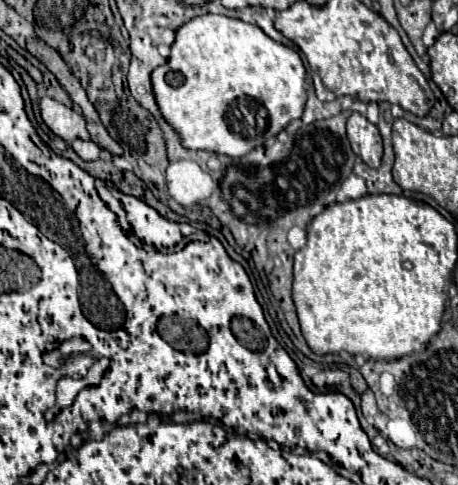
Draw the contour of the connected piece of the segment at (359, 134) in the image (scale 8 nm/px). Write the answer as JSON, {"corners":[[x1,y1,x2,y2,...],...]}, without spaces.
{"corners":[[352,113,348,117,348,141,358,157,368,167,378,167,382,159,382,137,374,123,370,123,364,115]]}

